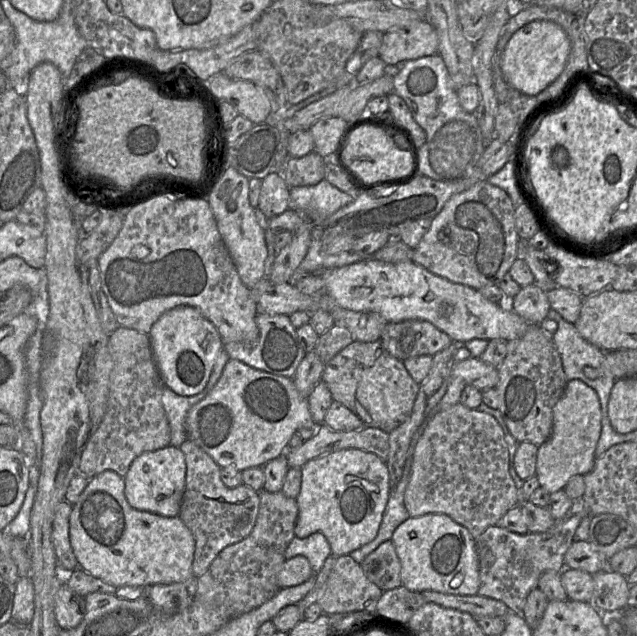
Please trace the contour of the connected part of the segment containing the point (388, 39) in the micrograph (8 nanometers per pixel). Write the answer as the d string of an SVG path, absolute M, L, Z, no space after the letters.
M428 20L383 35L378 56L389 66L399 67L408 60L438 53L439 38Z

